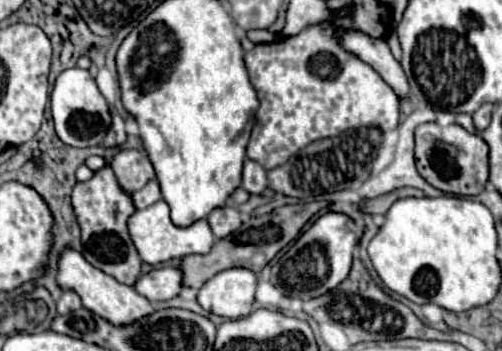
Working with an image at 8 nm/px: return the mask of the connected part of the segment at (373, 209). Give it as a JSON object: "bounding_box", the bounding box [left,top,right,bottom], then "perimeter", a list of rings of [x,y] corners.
{"bounding_box":[365,188,423,214],"perimeter":[[[397,188],[391,194],[385,194],[385,196],[375,198],[375,200],[367,200],[365,202],[365,212],[385,214],[393,206],[393,202],[397,202],[401,198],[407,198],[407,196],[423,196],[423,192],[417,190],[417,188]]]}

